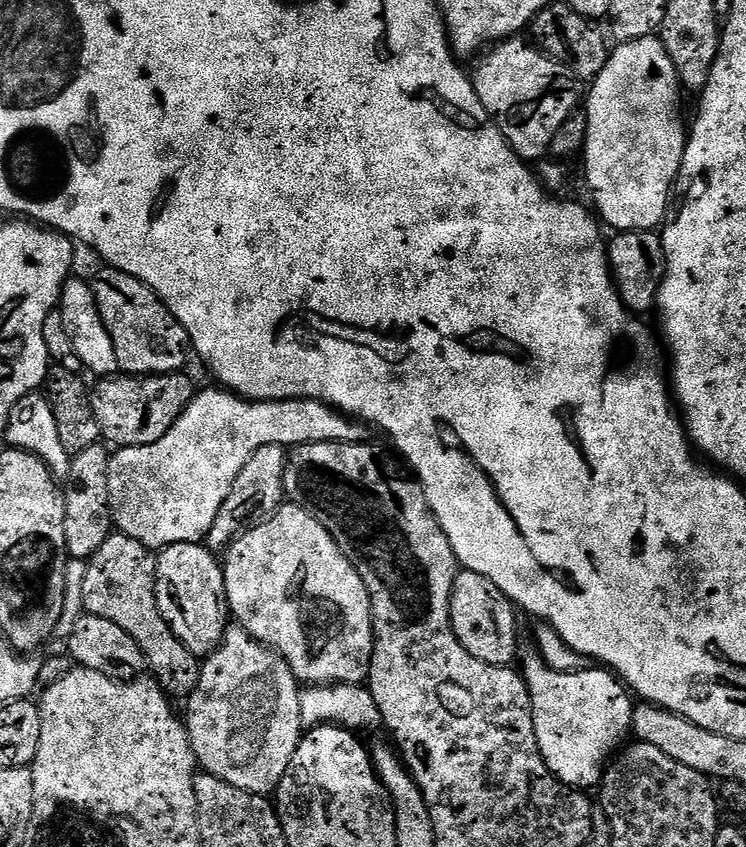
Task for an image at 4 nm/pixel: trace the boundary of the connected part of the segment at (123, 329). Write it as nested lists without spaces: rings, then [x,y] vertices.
[[[105,267],[91,285],[102,322],[114,342],[119,371],[129,377],[169,376],[188,367],[190,341],[187,330],[168,313],[165,304],[138,278],[117,268]]]

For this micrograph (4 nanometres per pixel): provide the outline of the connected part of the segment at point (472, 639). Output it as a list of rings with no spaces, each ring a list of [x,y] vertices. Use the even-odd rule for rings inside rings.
[[[467,570],[457,571],[456,581],[450,590],[450,598],[446,603],[452,619],[452,633],[466,652],[474,658],[481,659],[495,667],[507,669],[508,663],[518,656],[516,648],[516,616],[517,609],[511,600],[482,574],[474,574]]]

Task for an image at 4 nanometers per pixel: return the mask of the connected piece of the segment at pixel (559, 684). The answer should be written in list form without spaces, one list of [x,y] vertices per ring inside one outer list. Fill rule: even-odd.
[[[521,651],[518,664],[524,667],[524,680],[528,683],[528,696],[532,699],[530,728],[541,748],[541,758],[569,789],[595,789],[604,779],[606,765],[625,743],[624,735],[628,736],[632,731],[633,697],[629,689],[603,667],[555,672],[546,666],[539,651],[531,651]]]

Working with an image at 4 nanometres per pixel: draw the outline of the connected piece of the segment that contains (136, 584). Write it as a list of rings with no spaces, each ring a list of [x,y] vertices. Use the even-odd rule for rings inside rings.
[[[111,534],[103,542],[101,548],[88,560],[86,582],[82,588],[84,611],[89,616],[106,618],[110,622],[114,622],[114,626],[122,626],[122,630],[126,630],[126,634],[130,634],[130,638],[140,648],[140,653],[143,654],[150,672],[152,668],[151,675],[156,683],[164,689],[169,697],[177,696],[180,702],[184,702],[194,694],[194,690],[198,686],[202,664],[198,657],[191,653],[171,632],[170,626],[159,613],[155,596],[157,571],[157,557],[146,545],[129,536]]]

